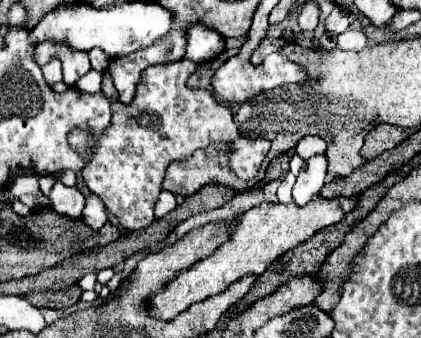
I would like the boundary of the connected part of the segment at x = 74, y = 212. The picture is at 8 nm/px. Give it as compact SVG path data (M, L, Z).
M59 174L55 176L55 186L49 194L53 210L57 210L57 214L69 218L69 220L79 220L83 216L83 208L85 208L85 196L77 190L77 188L67 188L59 182Z

